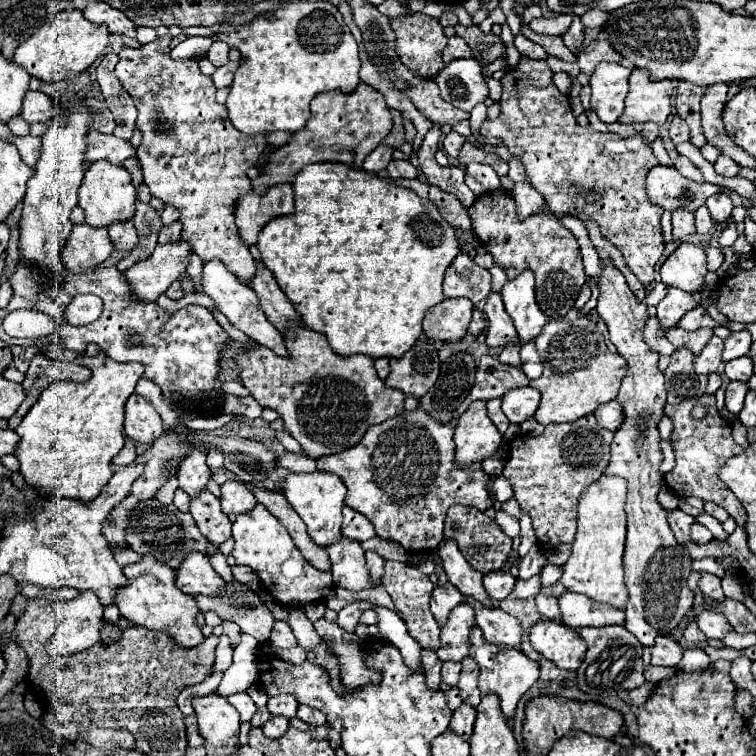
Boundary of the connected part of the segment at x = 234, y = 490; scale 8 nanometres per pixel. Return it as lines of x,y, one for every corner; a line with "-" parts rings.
225,481
221,485
221,509
223,513
231,515
231,513
245,513
251,511
255,505
255,497
249,489
245,489
245,485
241,481

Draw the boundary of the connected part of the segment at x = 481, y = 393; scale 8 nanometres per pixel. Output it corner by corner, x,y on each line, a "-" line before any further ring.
483,355
477,367
475,385
471,387
469,395
459,405
459,409
453,411
453,421
457,421
457,417
469,407
471,401
477,401
477,399
485,401
485,399
501,397
505,391
513,387
525,387
525,385
529,385
529,379
525,377
521,369
517,369
515,365
505,365
491,355

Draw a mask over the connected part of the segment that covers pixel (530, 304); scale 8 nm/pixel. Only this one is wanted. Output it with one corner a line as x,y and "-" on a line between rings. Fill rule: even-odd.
521,271
513,281
507,281
501,289
505,311
517,327
521,341
535,339
547,323
545,313
537,307
535,277
533,271

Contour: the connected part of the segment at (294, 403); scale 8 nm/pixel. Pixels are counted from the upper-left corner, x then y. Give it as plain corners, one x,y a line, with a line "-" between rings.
297,327
297,339
289,339
289,335
283,335
283,339
287,347
285,357
249,341
251,345
241,347
235,361
241,367
241,383
245,389
261,407
279,413
285,431
297,439
307,457
319,459
353,447
361,441
369,425
383,423
403,411
405,393
387,387
379,379
371,357
341,357
319,331
309,327

